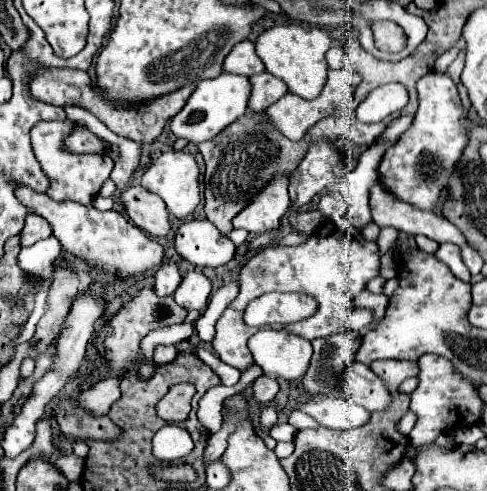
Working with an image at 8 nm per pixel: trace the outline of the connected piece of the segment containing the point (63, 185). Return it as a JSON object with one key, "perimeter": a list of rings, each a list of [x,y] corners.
{"perimeter":[[[40,121],[34,129],[32,129],[32,145],[34,145],[34,153],[42,165],[44,171],[48,171],[50,177],[50,187],[46,191],[46,195],[54,201],[80,201],[82,205],[90,205],[94,201],[94,197],[98,195],[102,183],[110,177],[112,165],[114,161],[106,155],[70,155],[62,151],[62,141],[64,137],[72,131],[72,123],[70,121]]]}

